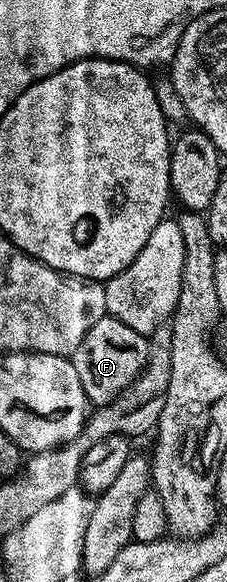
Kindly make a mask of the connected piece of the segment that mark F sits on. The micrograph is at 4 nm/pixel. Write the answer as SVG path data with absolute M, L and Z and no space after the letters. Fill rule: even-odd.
M109 316L96 320L96 324L88 328L88 336L80 340L80 348L76 348L72 356L76 376L80 376L80 384L84 384L88 400L95 407L100 407L124 392L124 388L132 385L146 369L149 347L149 337L136 332L136 328L128 328L128 324Z

